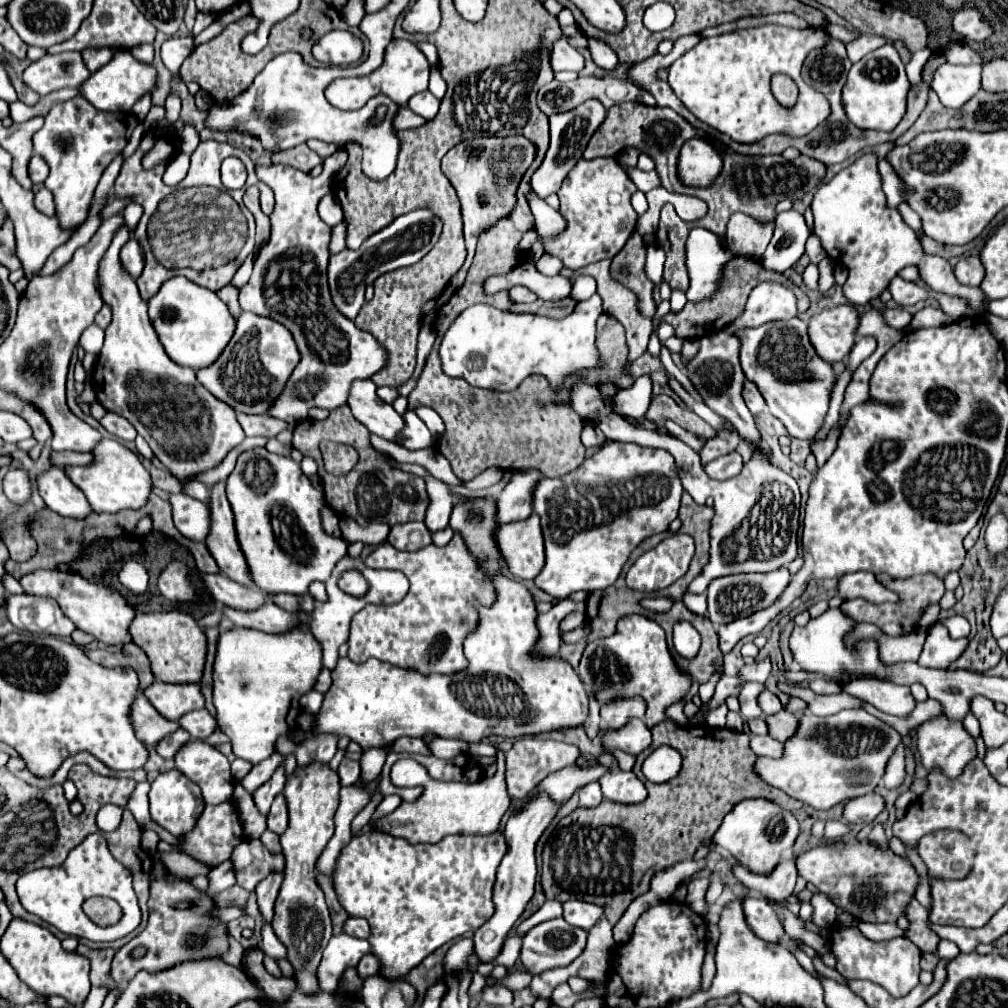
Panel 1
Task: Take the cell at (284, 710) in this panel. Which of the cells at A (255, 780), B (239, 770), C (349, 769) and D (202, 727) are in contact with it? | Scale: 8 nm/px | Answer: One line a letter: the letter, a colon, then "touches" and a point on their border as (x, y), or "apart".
A: touches (264, 759)
B: touches (245, 759)
C: apart
D: touches (216, 722)

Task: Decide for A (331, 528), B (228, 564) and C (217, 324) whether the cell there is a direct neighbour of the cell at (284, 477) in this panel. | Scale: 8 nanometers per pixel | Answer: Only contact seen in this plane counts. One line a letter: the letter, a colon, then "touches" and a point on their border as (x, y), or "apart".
A: touches (324, 529)
B: touches (236, 535)
C: apart

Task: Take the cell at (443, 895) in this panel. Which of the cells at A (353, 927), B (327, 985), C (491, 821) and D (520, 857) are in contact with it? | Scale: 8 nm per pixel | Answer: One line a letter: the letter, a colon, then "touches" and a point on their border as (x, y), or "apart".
A: touches (366, 920)
B: touches (370, 946)
C: touches (435, 842)
D: touches (494, 883)

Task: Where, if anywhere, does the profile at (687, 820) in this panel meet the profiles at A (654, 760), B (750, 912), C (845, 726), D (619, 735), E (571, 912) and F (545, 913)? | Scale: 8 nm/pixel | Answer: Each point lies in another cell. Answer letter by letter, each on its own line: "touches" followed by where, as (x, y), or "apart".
A: touches (672, 777)
B: apart
C: touches (774, 786)
D: touches (651, 742)
E: touches (587, 901)
F: touches (555, 899)

